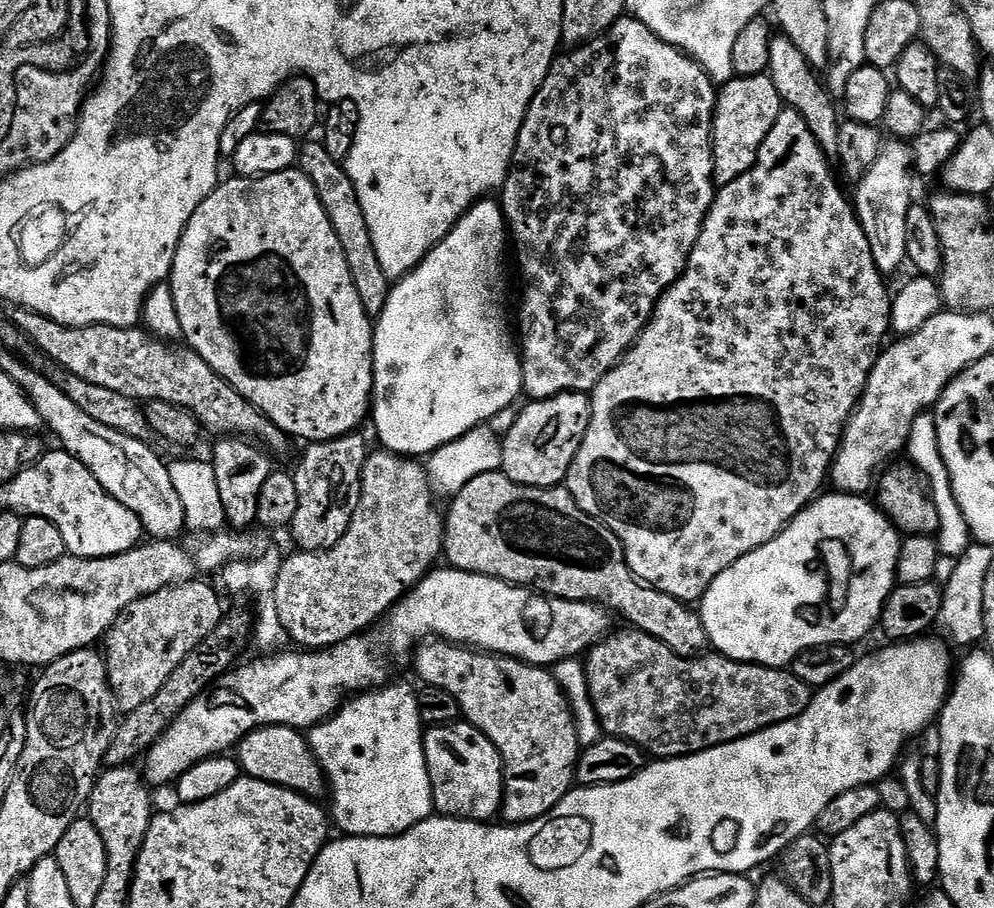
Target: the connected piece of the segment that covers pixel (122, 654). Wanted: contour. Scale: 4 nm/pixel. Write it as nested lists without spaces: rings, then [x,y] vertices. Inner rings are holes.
[[[196,578],[189,583],[174,584],[135,600],[125,612],[120,613],[116,623],[103,637],[102,655],[108,665],[108,686],[121,713],[134,711],[136,707],[142,706],[142,702],[150,702],[150,698],[158,694],[166,678],[191,652],[197,651],[200,643],[212,633],[214,626],[218,626],[222,619],[220,596],[201,580],[203,579]]]

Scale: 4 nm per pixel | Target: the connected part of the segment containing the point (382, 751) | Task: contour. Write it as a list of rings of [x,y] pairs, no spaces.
[[[404,684],[388,687],[381,686],[349,699],[306,736],[312,755],[324,771],[330,792],[332,788],[331,819],[344,836],[400,836],[434,812],[430,776],[424,758],[422,721],[418,715],[418,696]]]

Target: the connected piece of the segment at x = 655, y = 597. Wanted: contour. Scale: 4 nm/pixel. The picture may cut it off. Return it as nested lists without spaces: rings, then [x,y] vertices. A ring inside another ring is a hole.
[[[497,470],[487,472],[486,474],[478,474],[478,478],[470,478],[470,482],[466,482],[456,495],[451,497],[448,508],[448,517],[442,520],[442,552],[444,548],[444,556],[451,567],[457,568],[459,572],[473,572],[479,576],[489,576],[495,580],[504,580],[507,584],[518,588],[530,588],[534,592],[539,592],[545,596],[551,596],[557,600],[577,600],[583,604],[597,605],[609,613],[621,616],[624,620],[629,620],[631,627],[637,632],[645,632],[650,634],[658,642],[665,644],[671,652],[679,656],[693,657],[709,651],[708,635],[706,634],[699,615],[692,612],[687,603],[683,600],[676,600],[670,594],[662,594],[656,588],[650,588],[646,584],[641,584],[637,580],[636,575],[628,569],[627,562],[624,561],[624,554],[620,550],[620,545],[609,533],[605,532],[596,521],[592,520],[578,505],[574,502],[574,498],[568,493],[567,487],[557,486],[555,488],[531,488],[525,484],[515,484],[509,476],[505,476],[503,471]]]

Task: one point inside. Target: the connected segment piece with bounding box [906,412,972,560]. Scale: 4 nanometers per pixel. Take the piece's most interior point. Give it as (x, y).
(953, 538)

